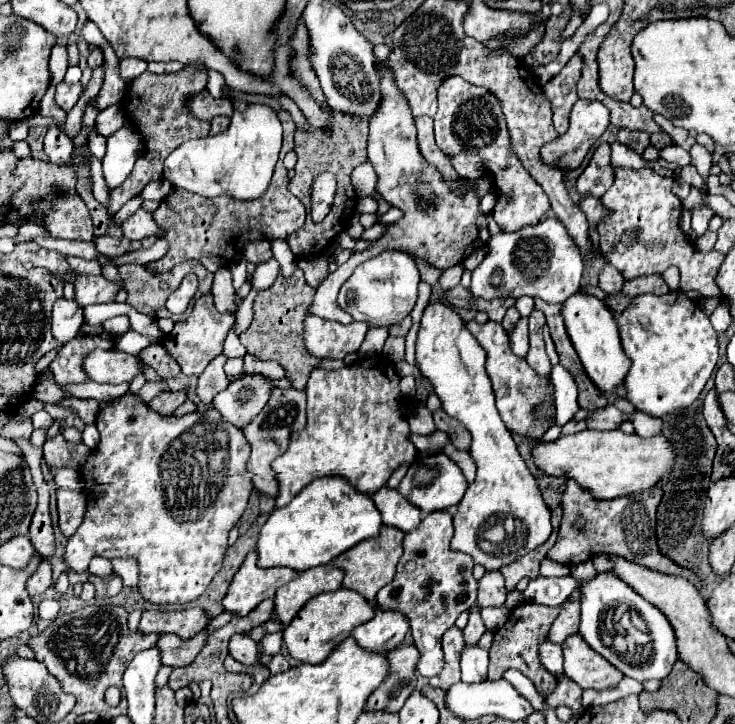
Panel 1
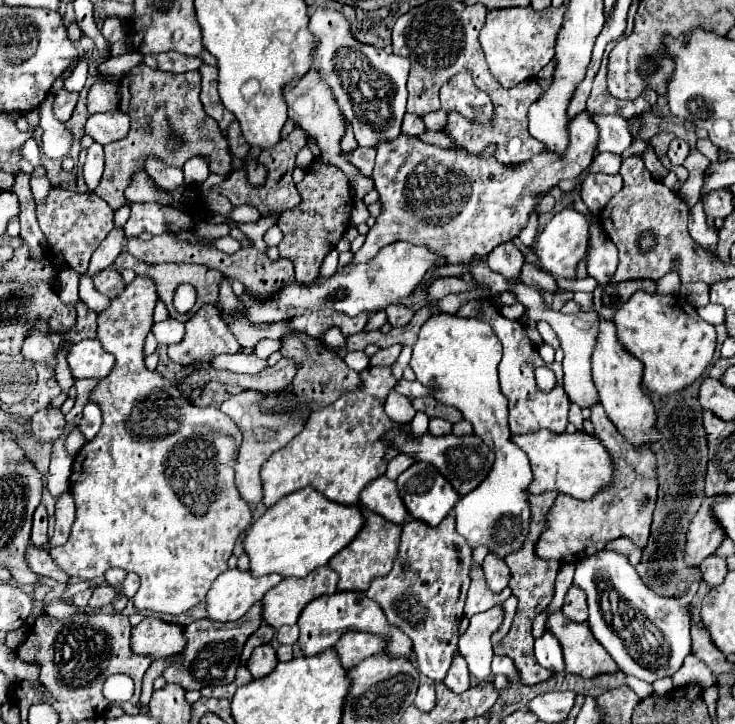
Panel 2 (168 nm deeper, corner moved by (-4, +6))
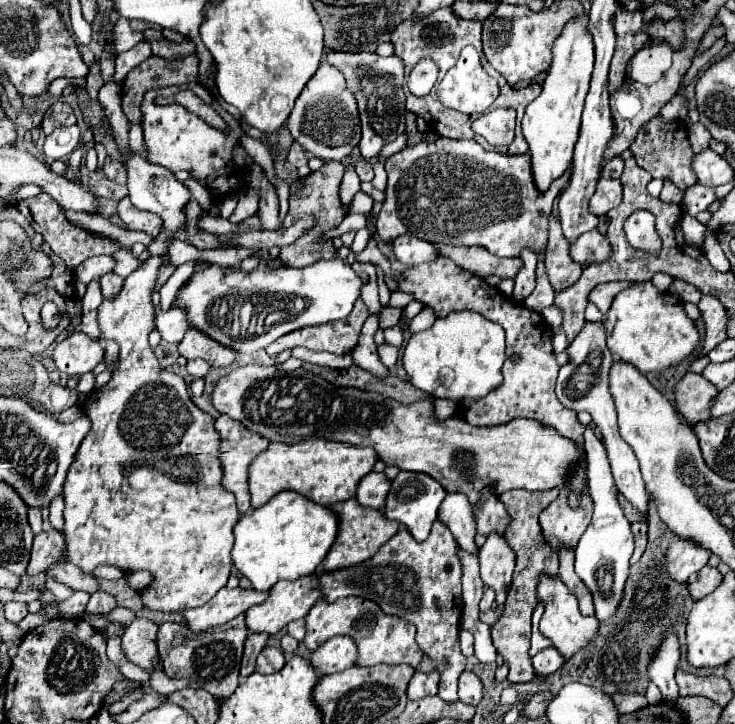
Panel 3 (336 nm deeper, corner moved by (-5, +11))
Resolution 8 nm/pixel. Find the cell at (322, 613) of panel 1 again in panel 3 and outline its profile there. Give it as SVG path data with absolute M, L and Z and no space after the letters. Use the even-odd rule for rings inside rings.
M347 597L341 601L317 601L315 607L305 617L307 623L307 635L303 639L303 645L309 651L315 651L319 645L323 645L327 639L335 635L351 635L357 641L359 655L363 655L363 665L377 665L377 663L407 663L411 667L417 667L421 663L421 649L415 643L415 629L413 625L405 625L401 617L393 617L387 613L381 613L373 601L365 601L363 597Z

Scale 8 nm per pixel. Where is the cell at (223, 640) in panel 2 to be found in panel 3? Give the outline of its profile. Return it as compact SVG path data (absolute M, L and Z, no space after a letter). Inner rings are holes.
M245 615L235 617L233 621L209 629L207 633L193 633L185 623L161 623L159 627L159 657L165 665L165 673L171 679L189 679L195 681L201 689L209 691L215 699L227 699L239 685L239 665L243 643L249 635L245 629Z

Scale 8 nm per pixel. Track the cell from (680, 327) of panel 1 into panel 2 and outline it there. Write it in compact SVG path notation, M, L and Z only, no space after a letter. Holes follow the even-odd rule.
M636 292L614 314L612 322L624 350L644 364L642 384L650 392L680 392L692 382L696 382L696 378L700 378L712 362L712 354L716 348L716 330L712 324L704 322L696 314L696 308L682 296Z

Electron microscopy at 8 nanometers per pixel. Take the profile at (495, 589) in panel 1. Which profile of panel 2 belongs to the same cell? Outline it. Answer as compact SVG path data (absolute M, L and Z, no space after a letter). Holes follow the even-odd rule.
M488 554L482 562L484 566L484 574L486 574L486 584L492 592L502 592L508 582L510 582L510 570L504 562L504 558L498 558L496 554Z

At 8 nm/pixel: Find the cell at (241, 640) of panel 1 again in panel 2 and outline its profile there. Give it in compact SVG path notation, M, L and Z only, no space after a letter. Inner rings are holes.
M268 644L268 646L258 646L252 654L252 658L248 660L248 670L254 678L262 678L262 676L268 676L278 664L278 658L276 658L276 650Z

